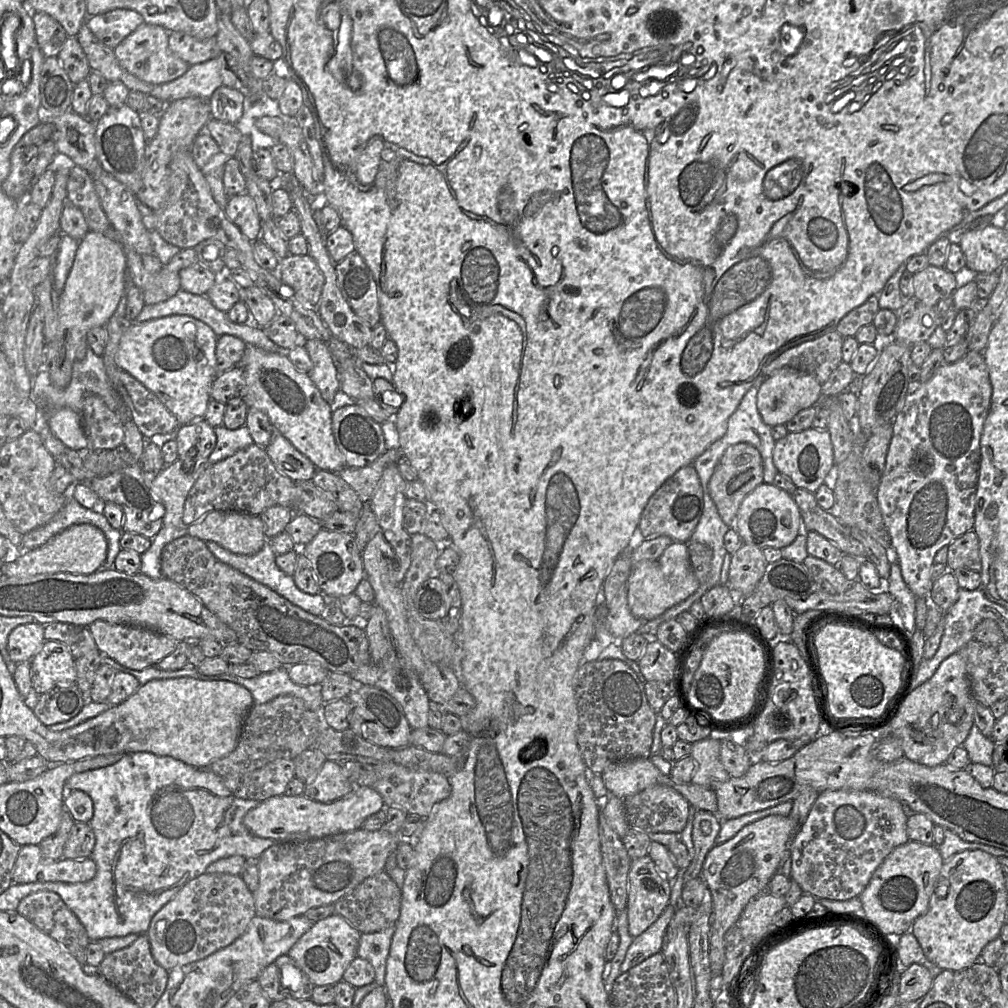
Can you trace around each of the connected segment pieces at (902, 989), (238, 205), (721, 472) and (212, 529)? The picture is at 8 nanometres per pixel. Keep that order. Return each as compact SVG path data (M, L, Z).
M911 964L901 972L898 1003L920 1001L930 990L934 977L920 965Z
M247 192L230 197L223 210L227 218L248 240L260 238L262 220L257 213L254 200Z
M749 443L729 446L717 463L708 483L708 490L718 513L725 524L733 527L737 511L743 499L763 482L763 461L759 451Z
M213 510L188 526L187 535L214 541L239 555L253 555L266 543L259 516L237 511Z

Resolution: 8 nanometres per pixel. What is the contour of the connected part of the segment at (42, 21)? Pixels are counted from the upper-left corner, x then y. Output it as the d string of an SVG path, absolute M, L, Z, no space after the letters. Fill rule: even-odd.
M32 12L36 41L45 57L58 57L69 37L63 26L44 12Z

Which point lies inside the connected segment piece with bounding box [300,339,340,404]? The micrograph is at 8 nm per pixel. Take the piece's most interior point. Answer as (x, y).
(324, 375)

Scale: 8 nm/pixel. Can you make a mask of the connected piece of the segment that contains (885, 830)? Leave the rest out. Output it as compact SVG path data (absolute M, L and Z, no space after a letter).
M825 790L823 792L820 792L814 804L812 805L805 822L796 832L789 844L789 852L791 858L790 879L795 880L799 884L803 891L803 894L810 894L816 899L826 898L830 900L844 901L854 897L859 897L868 885L875 870L891 853L891 851L897 846L910 841L907 835L907 820L908 818L902 810L902 803L896 798L890 796L885 796L868 790Z

